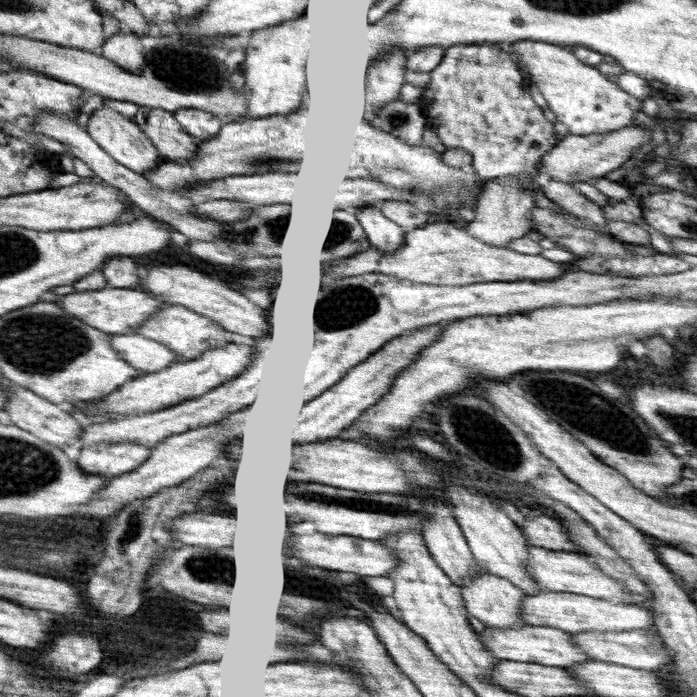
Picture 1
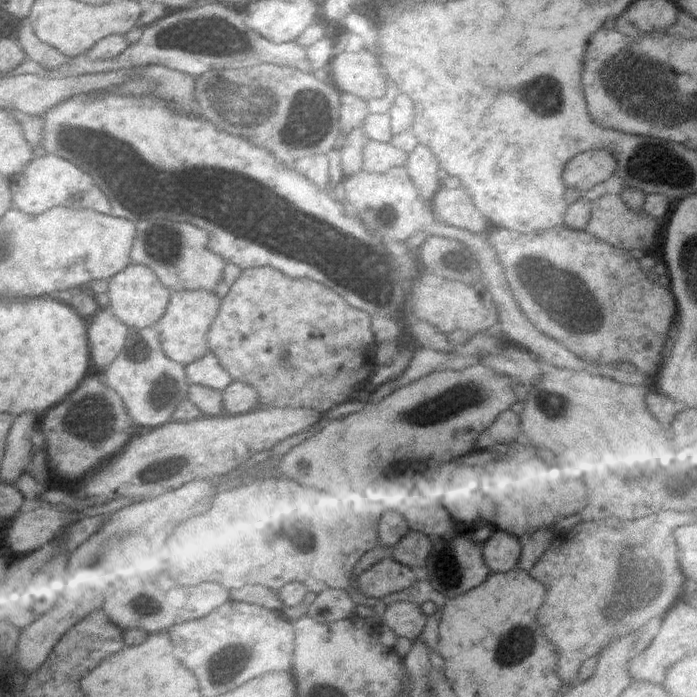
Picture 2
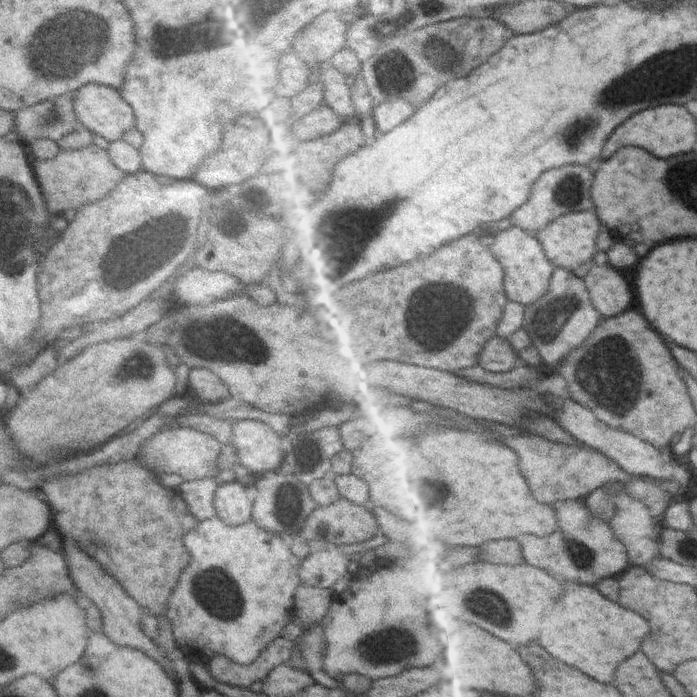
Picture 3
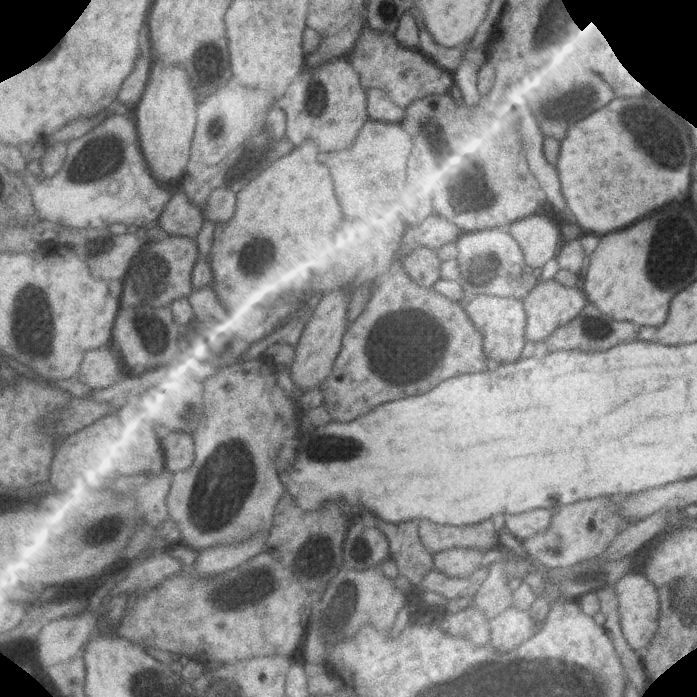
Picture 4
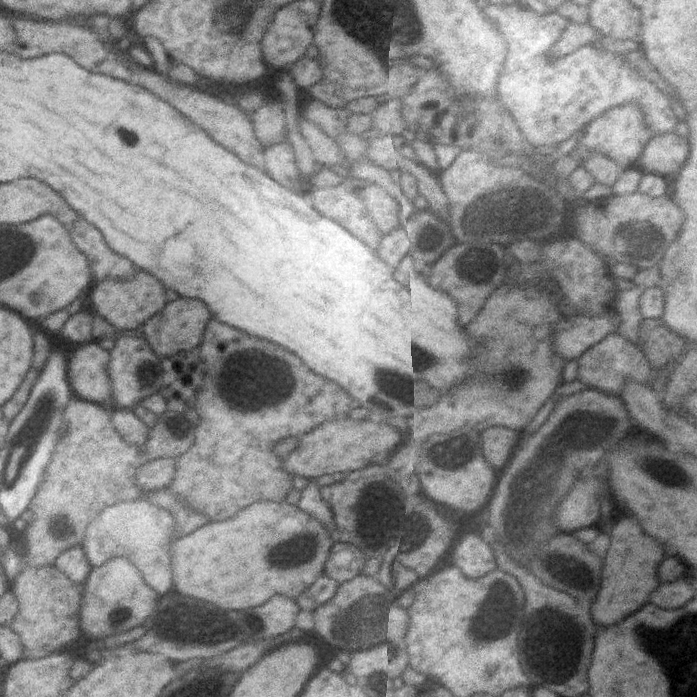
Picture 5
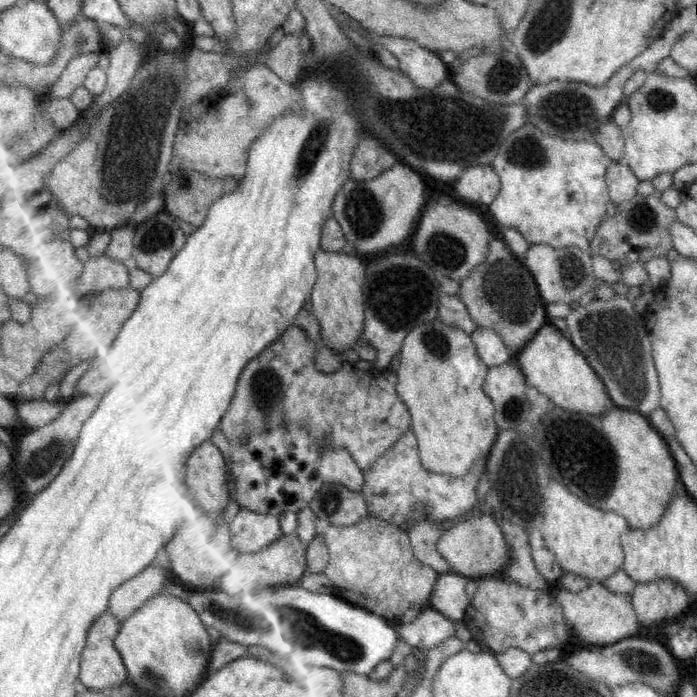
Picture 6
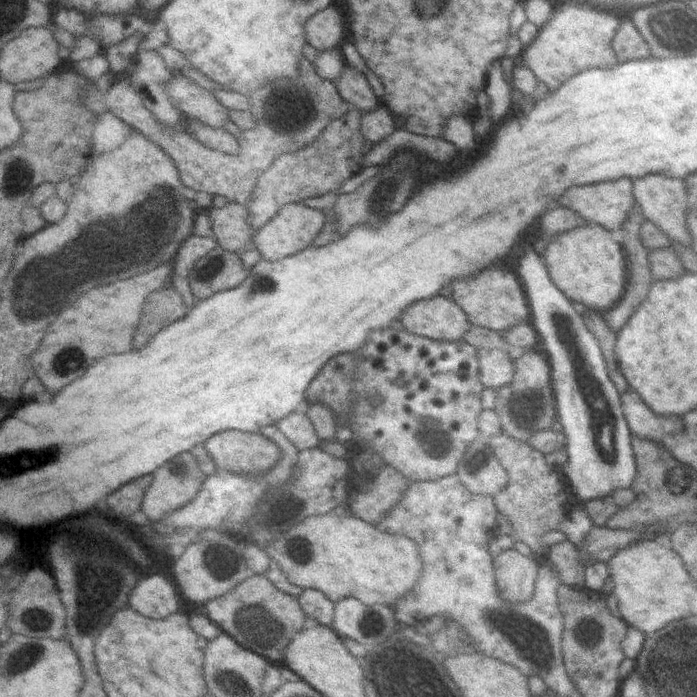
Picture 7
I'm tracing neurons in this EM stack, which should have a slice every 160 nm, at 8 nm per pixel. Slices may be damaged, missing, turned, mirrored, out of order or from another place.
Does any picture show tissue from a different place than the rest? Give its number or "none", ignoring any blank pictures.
1

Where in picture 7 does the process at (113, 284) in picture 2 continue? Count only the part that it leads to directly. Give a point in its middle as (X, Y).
(494, 299)

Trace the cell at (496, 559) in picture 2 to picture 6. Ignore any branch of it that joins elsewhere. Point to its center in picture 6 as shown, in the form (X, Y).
(481, 184)

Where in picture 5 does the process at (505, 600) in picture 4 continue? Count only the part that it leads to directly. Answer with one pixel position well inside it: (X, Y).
(385, 152)

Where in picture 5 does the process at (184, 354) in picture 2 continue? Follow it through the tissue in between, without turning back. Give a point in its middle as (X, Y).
(179, 328)

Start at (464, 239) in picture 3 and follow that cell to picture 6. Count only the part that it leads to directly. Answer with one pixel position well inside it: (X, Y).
(359, 408)

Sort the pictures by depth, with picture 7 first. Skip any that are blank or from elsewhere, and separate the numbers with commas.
7, 6, 5, 4, 3, 2

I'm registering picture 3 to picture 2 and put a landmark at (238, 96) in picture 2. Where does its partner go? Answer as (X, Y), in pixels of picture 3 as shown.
(467, 52)

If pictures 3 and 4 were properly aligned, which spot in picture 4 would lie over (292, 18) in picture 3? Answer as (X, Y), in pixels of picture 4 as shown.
(520, 653)

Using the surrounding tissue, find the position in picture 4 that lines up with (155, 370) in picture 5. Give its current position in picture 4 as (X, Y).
(484, 290)

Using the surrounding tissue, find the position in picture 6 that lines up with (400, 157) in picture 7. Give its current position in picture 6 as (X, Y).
(48, 443)

